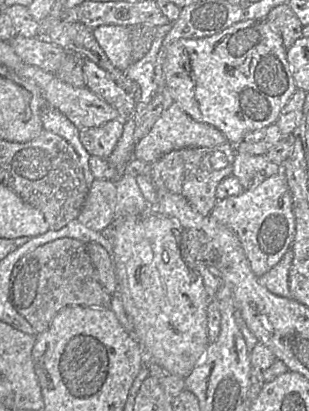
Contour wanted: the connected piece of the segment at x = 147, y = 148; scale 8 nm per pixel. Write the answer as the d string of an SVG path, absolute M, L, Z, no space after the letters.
M173 102L162 112L150 131L135 144L133 157L147 163L154 163L163 155L174 150L215 147L225 143L227 139L220 130L208 123L196 122L177 103Z

